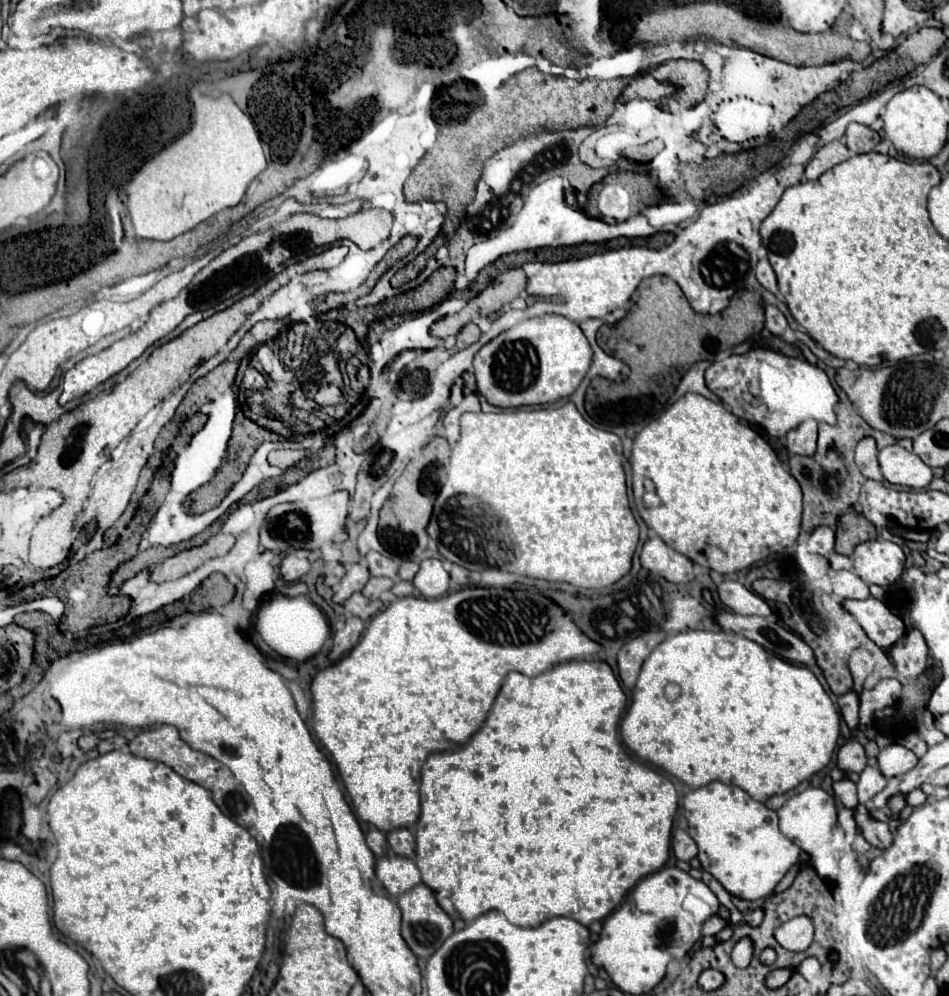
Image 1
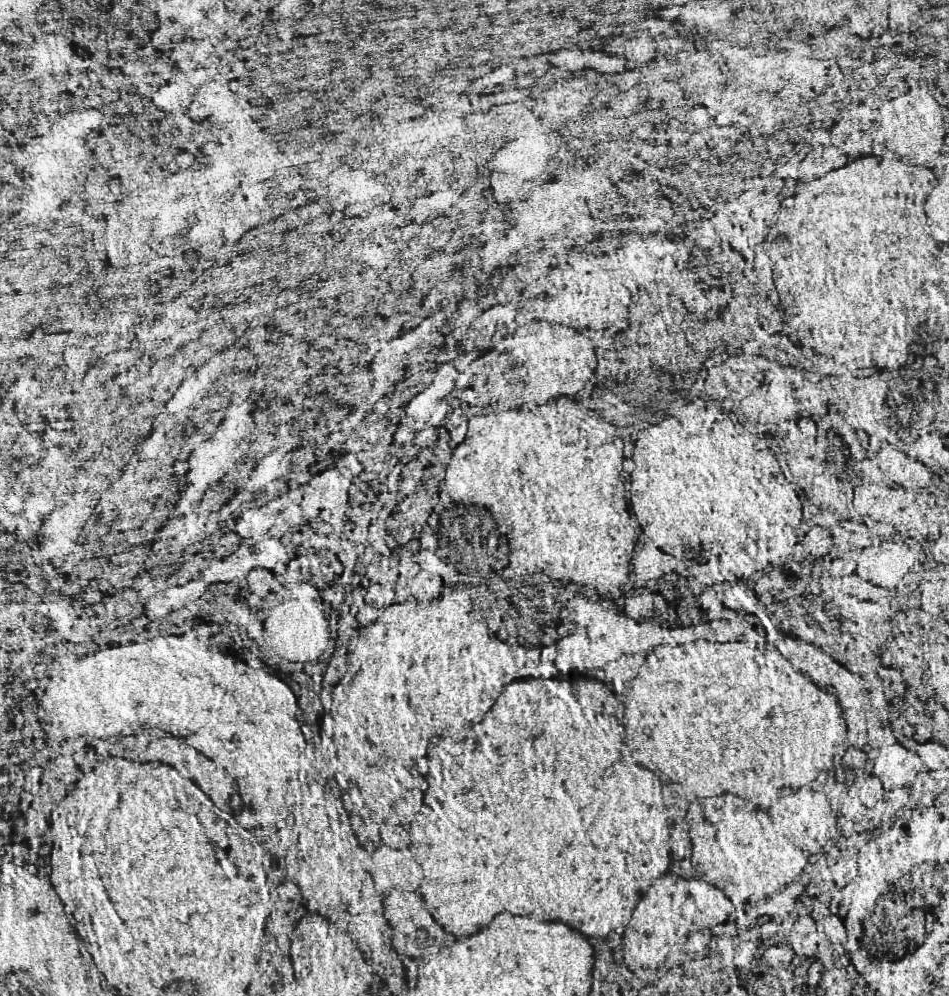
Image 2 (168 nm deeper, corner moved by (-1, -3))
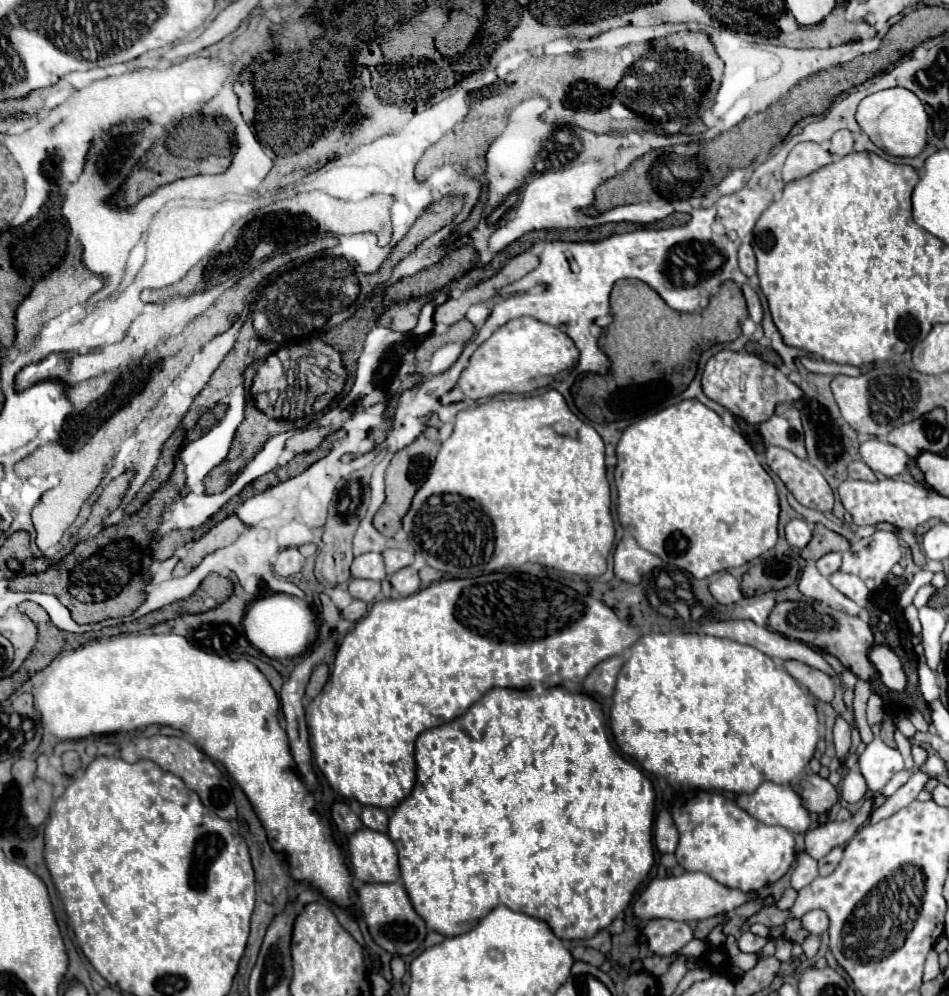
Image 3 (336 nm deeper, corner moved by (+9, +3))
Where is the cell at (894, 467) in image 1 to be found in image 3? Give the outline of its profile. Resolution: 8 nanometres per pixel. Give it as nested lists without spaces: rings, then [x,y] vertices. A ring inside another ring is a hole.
[[[881,439],[865,441],[861,445],[861,457],[873,471],[885,477],[899,477],[909,469],[907,453]]]

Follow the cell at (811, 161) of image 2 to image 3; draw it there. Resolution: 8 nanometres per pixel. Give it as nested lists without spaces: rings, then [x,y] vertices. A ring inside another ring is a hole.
[[[813,141],[797,143],[785,161],[783,181],[789,183],[795,179],[807,177],[809,173],[817,171],[823,165],[829,165],[831,161],[833,161],[833,155],[819,143],[813,143]]]

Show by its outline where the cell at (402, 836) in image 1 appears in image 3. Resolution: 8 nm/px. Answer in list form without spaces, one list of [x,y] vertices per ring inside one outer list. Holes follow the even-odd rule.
[[[363,807],[363,813],[361,813],[361,821],[367,829],[373,829],[377,833],[387,833],[387,813],[379,807]]]

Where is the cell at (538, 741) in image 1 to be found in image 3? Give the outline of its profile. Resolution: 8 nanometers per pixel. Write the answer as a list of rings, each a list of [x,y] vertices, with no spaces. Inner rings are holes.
[[[533,685],[527,689],[495,687],[487,691],[465,715],[451,723],[421,733],[415,741],[417,783],[411,795],[395,807],[389,819],[389,837],[399,851],[401,881],[415,911],[423,917],[429,929],[455,937],[471,931],[493,907],[507,905],[513,911],[543,919],[551,925],[559,939],[589,939],[597,931],[611,925],[629,903],[639,883],[649,875],[655,863],[653,826],[655,791],[640,767],[623,758],[613,747],[605,731],[605,717],[601,705],[587,693],[571,693],[563,685],[545,687]]]

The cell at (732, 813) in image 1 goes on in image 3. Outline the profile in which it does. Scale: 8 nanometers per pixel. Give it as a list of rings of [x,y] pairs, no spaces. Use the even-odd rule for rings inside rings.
[[[688,791],[677,797],[671,815],[679,829],[675,857],[687,871],[703,871],[717,883],[743,893],[759,891],[779,881],[795,861],[795,839],[783,827],[769,827],[723,793]]]

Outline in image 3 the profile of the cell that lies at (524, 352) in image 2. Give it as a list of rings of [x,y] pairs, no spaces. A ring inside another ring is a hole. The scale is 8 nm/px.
[[[519,317],[499,327],[477,347],[467,369],[459,377],[459,389],[473,401],[499,393],[531,393],[551,385],[559,373],[571,371],[577,361],[579,349],[567,333],[533,317]]]

